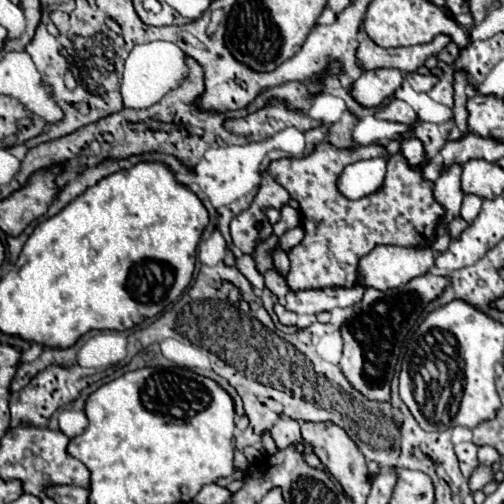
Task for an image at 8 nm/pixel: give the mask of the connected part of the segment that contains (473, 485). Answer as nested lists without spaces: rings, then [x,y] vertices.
[[[478,466],[476,470],[474,470],[474,474],[470,476],[470,490],[472,492],[476,492],[476,490],[482,490],[482,486],[486,484],[486,482],[490,482],[492,480],[492,470],[490,468],[486,468],[486,466]]]

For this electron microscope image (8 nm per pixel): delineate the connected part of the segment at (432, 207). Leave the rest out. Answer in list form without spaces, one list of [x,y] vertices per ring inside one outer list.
[[[322,142],[316,146],[316,150],[302,160],[278,160],[270,164],[272,178],[284,186],[290,196],[300,204],[302,210],[302,226],[304,226],[304,240],[288,252],[292,268],[286,276],[288,286],[292,290],[308,290],[308,288],[348,288],[356,284],[356,264],[362,256],[366,256],[370,250],[374,250],[380,244],[394,244],[394,246],[430,246],[436,238],[436,226],[444,212],[444,208],[436,206],[432,196],[432,182],[424,182],[420,168],[412,170],[406,166],[406,160],[402,156],[388,158],[388,172],[384,178],[384,184],[378,192],[362,198],[362,200],[348,200],[336,190],[336,180],[344,166],[364,160],[364,158],[376,158],[384,156],[384,146],[366,146],[366,148],[350,148],[350,150],[338,150],[328,142]]]

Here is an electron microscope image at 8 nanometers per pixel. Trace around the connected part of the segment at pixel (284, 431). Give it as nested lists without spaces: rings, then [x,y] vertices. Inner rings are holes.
[[[280,420],[272,426],[272,438],[278,448],[288,448],[294,442],[300,442],[300,424],[296,420]]]

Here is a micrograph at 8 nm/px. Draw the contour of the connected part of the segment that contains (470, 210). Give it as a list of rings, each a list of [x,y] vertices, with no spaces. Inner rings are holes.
[[[474,194],[465,195],[460,209],[460,216],[467,222],[473,222],[482,206],[482,199]]]

